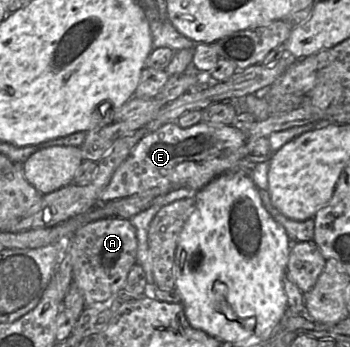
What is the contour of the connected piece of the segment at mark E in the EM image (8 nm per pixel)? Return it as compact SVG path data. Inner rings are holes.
M203 121L182 128L177 122L164 124L153 132L147 132L136 144L128 157L117 167L110 181L99 196L99 202L131 197L147 190L160 190L163 195L179 188L199 191L214 178L227 173L243 157L247 135L232 124L205 123Z

